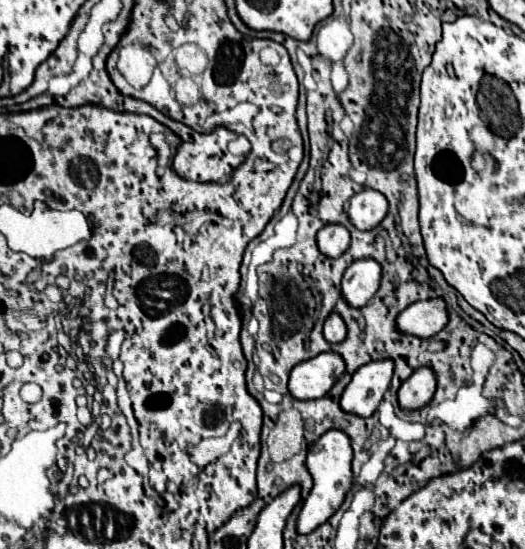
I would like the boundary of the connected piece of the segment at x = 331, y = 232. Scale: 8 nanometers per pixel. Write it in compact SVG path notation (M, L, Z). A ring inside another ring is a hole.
M327 224L317 232L317 246L327 258L339 258L349 248L349 232L339 224Z

